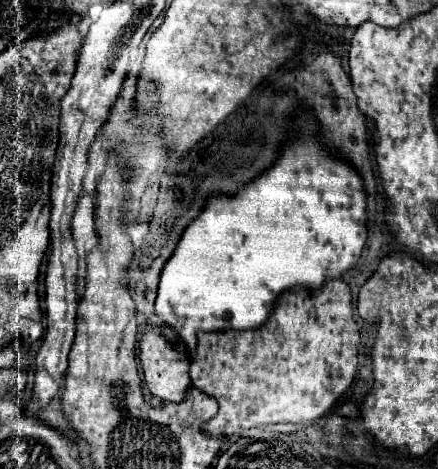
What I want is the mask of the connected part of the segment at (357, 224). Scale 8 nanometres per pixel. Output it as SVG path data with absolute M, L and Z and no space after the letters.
M313 117L297 119L301 141L283 147L277 163L237 195L211 195L201 215L183 231L177 249L165 263L155 311L195 351L197 331L255 329L273 311L275 299L293 287L321 287L327 277L339 277L361 257L367 239L365 191L359 173L341 159L335 159L317 139Z

